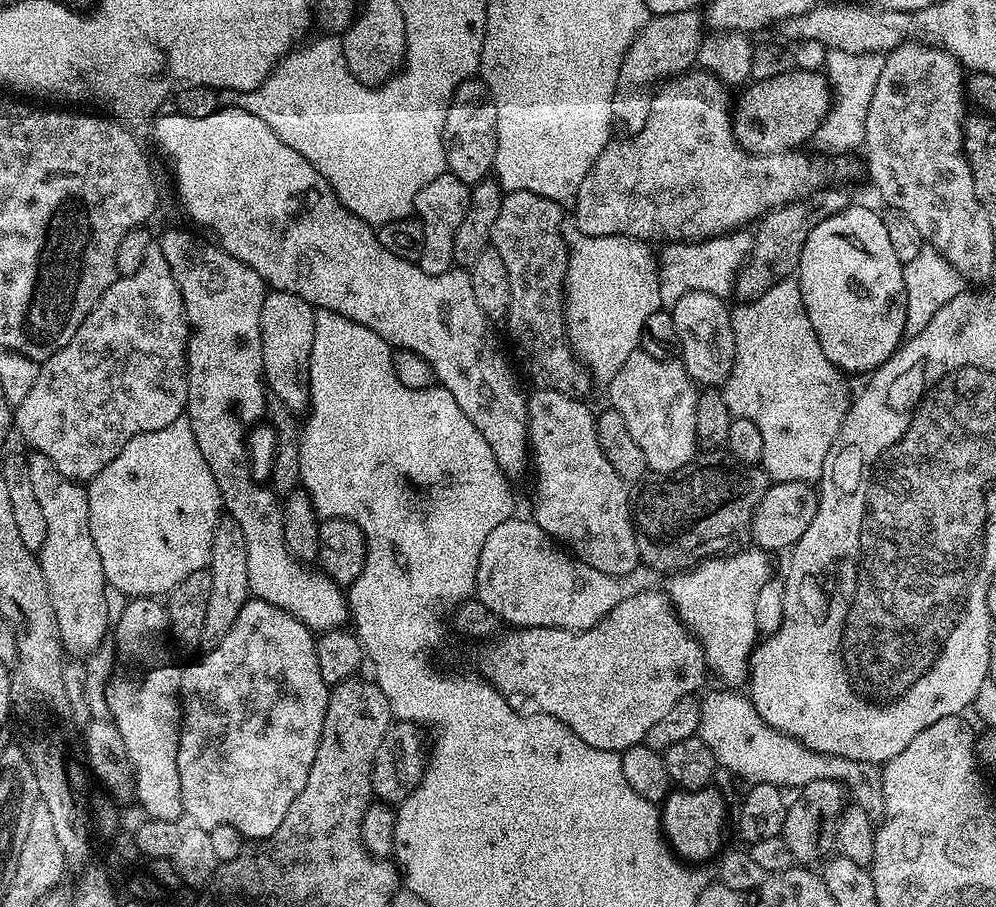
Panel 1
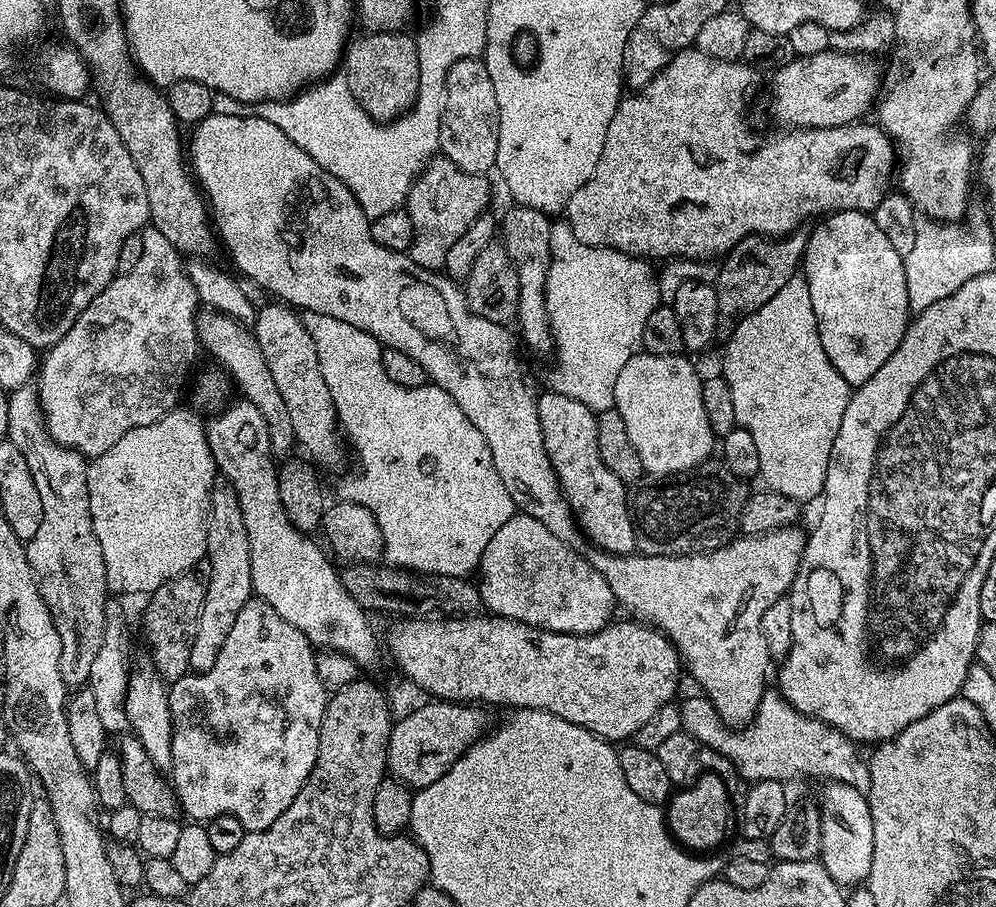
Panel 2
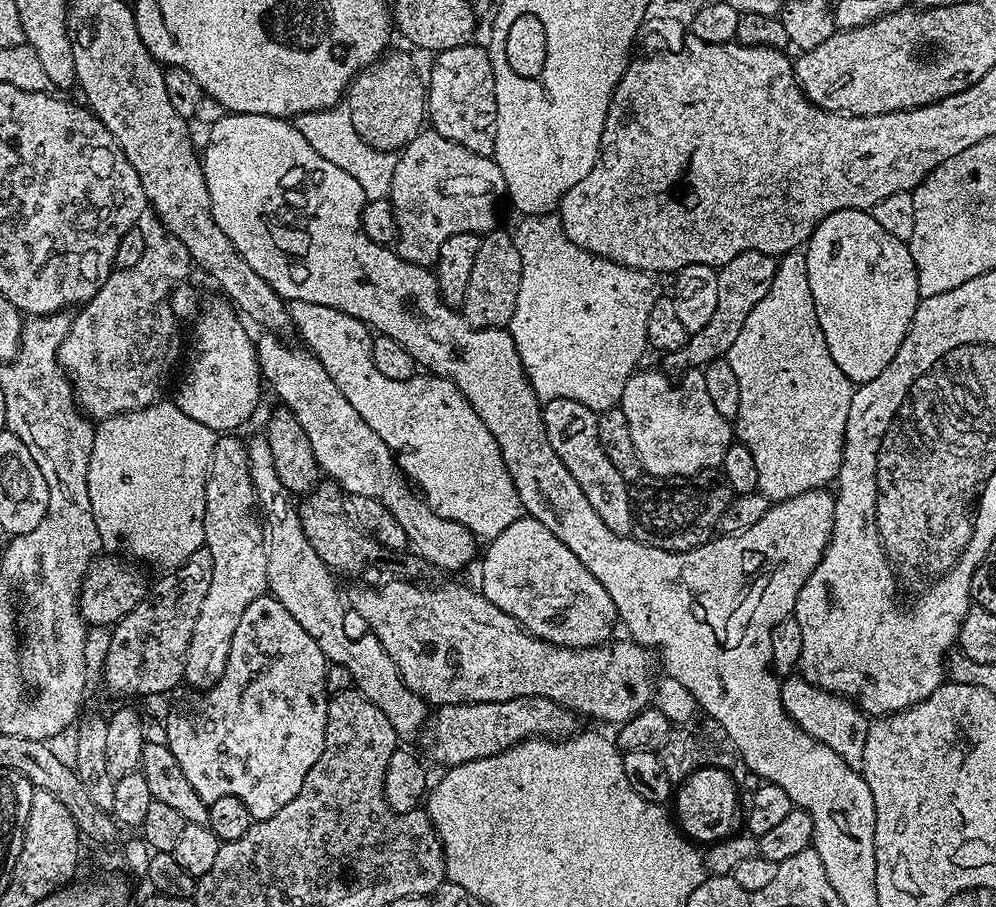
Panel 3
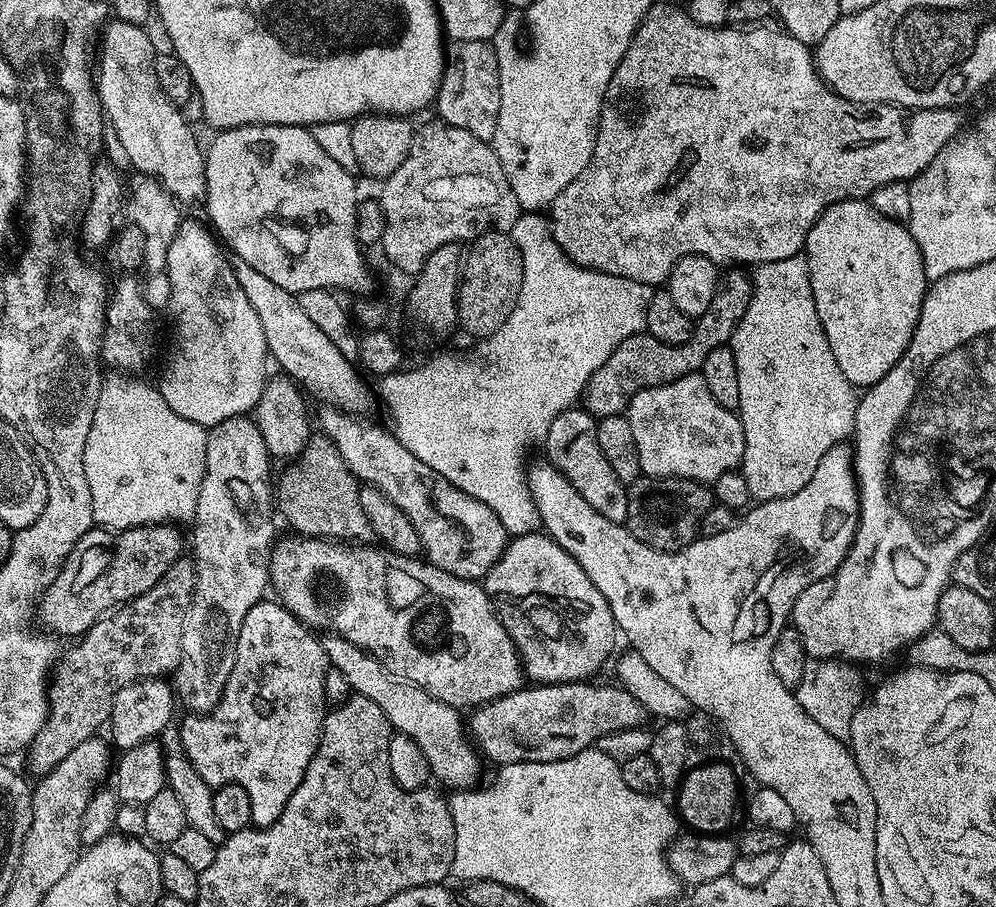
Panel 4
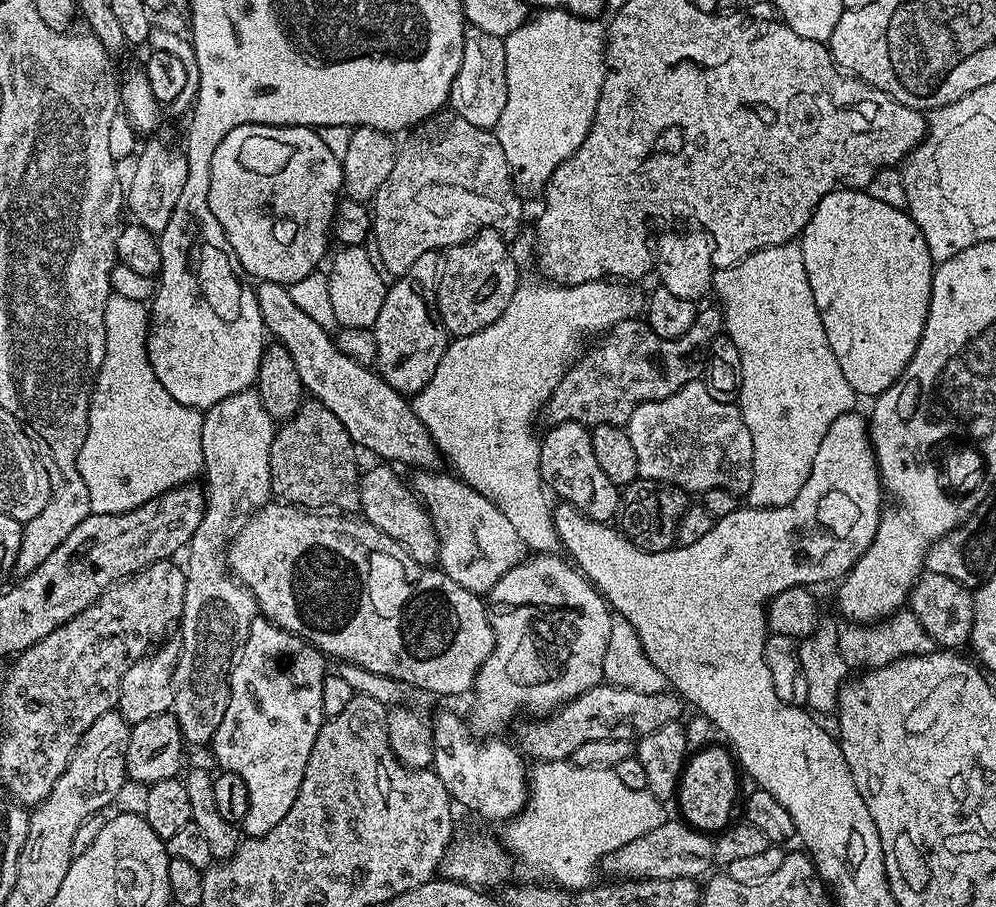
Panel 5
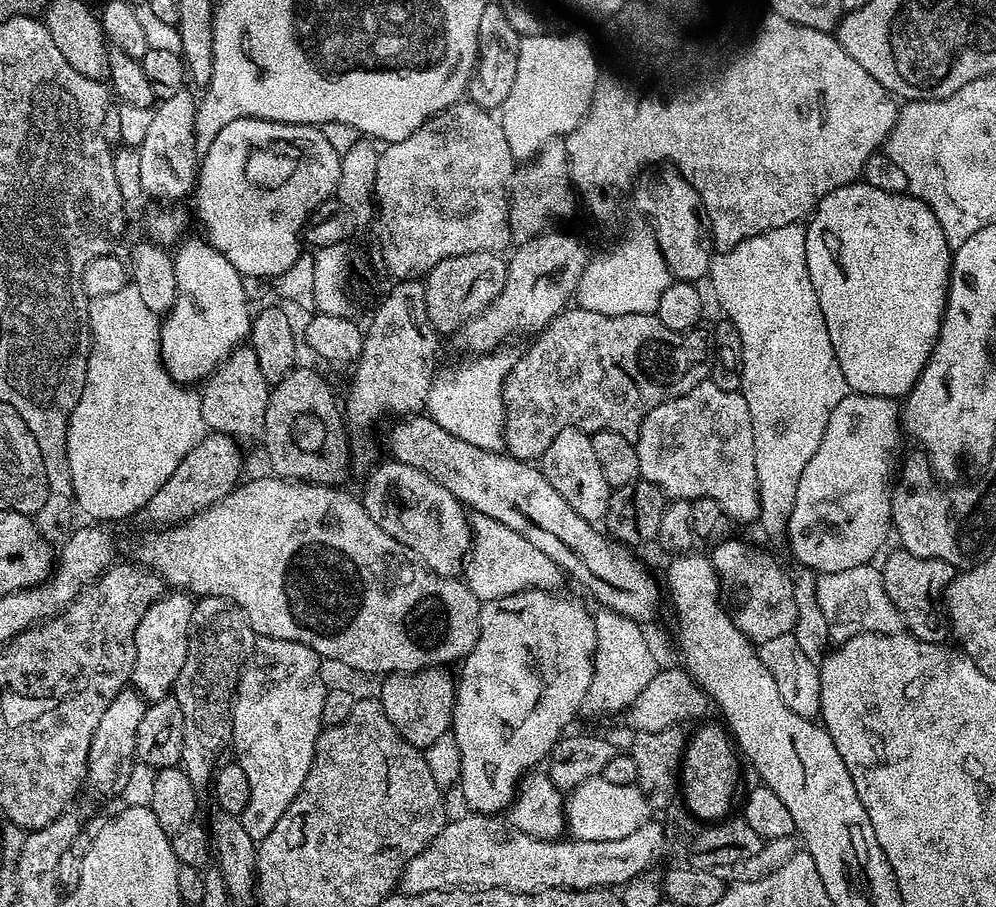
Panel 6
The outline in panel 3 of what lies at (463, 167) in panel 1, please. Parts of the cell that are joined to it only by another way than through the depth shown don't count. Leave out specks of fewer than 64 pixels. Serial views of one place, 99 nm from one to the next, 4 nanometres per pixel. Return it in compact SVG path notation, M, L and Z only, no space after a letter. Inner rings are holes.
M473 42L435 55L426 84L426 116L431 129L479 156L492 156L497 132L493 64L488 49Z

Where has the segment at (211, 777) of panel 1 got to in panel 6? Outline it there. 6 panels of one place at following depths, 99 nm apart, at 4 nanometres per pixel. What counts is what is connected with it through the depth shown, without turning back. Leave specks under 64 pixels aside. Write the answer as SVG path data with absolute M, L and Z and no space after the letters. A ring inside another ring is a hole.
M261 636L236 684L236 695L232 701L231 747L236 748L235 759L242 770L246 770L246 779L250 782L250 802L239 818L246 834L250 834L250 838L257 842L266 838L274 826L278 826L278 818L286 814L290 802L294 802L298 790L302 790L306 774L310 774L316 743L322 731L322 702L326 691L320 664L322 658L310 650L310 646Z

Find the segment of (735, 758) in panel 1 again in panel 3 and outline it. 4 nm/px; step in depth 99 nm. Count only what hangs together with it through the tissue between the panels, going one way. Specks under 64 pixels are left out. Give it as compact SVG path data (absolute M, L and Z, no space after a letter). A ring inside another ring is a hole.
M799 674L780 680L780 697L788 715L800 725L801 730L834 750L850 767L862 769L862 750L866 746L870 720L849 697L827 692Z

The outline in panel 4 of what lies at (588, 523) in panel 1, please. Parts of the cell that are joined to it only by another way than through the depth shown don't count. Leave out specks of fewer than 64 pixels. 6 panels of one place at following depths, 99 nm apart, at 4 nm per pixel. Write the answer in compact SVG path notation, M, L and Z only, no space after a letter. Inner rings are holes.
M580 406L560 412L558 418L550 422L548 436L542 441L543 447L548 447L546 460L572 483L574 490L578 490L578 494L582 494L598 514L602 514L602 518L624 524L628 518L628 490L614 470L610 470L610 462L606 462L598 446L596 421L597 417Z

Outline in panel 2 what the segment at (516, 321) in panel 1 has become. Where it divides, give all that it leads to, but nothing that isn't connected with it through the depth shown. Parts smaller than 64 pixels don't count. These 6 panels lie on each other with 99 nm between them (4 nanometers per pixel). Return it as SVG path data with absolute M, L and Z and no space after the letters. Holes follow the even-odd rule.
M512 206L512 209L502 216L502 243L514 262L514 270L520 283L520 301L516 311L516 320L520 324L519 339L532 352L549 351L550 328L546 323L546 294L544 287L548 281L550 266L550 230L553 221L549 213L539 212L533 208ZM504 236L504 237L503 237Z

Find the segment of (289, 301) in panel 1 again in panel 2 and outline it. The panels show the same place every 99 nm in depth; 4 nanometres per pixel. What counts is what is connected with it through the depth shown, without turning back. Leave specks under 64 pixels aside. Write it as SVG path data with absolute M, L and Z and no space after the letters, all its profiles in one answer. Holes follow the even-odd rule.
M283 302L268 303L272 304L266 305L261 312L259 309L254 316L254 333L262 358L265 359L270 376L282 396L295 443L300 448L304 447L314 459L328 464L339 454L342 436L338 431L332 395L324 384L322 370L318 366L318 352L314 340L306 330L303 319L289 305Z

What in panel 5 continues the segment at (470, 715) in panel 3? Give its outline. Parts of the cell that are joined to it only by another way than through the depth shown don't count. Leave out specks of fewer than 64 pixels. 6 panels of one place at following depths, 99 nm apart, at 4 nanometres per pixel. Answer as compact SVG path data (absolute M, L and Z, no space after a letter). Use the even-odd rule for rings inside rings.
M601 682L597 688L586 690L578 694L573 700L567 700L551 714L543 718L536 718L533 724L528 724L525 728L520 728L516 732L515 743L519 751L525 757L536 762L547 762L550 760L567 760L582 742L591 740L631 740L638 742L646 734L654 734L658 726L666 726L670 722L680 720L683 717L685 705L681 697L675 691L665 690L658 694L642 694L637 688L617 688L607 682Z

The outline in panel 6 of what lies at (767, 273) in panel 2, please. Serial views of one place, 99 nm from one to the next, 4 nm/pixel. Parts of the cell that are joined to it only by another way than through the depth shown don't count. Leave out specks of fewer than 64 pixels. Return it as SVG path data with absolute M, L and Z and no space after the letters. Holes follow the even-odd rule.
M569 306L563 312L559 312L545 328L541 328L536 340L529 348L524 357L513 363L508 377L504 379L504 448L507 455L513 456L515 460L526 460L529 462L539 461L546 454L546 446L562 434L567 428L577 428L586 433L601 432L602 430L614 430L614 434L634 438L640 433L642 422L654 406L662 406L662 402L670 402L698 386L703 380L709 379L714 363L714 357L707 343L700 344L695 348L688 344L689 337L682 332L675 332L666 326L662 326L660 319L654 314L622 314L621 316L607 316L606 314L594 314L594 310L586 310L579 306Z

